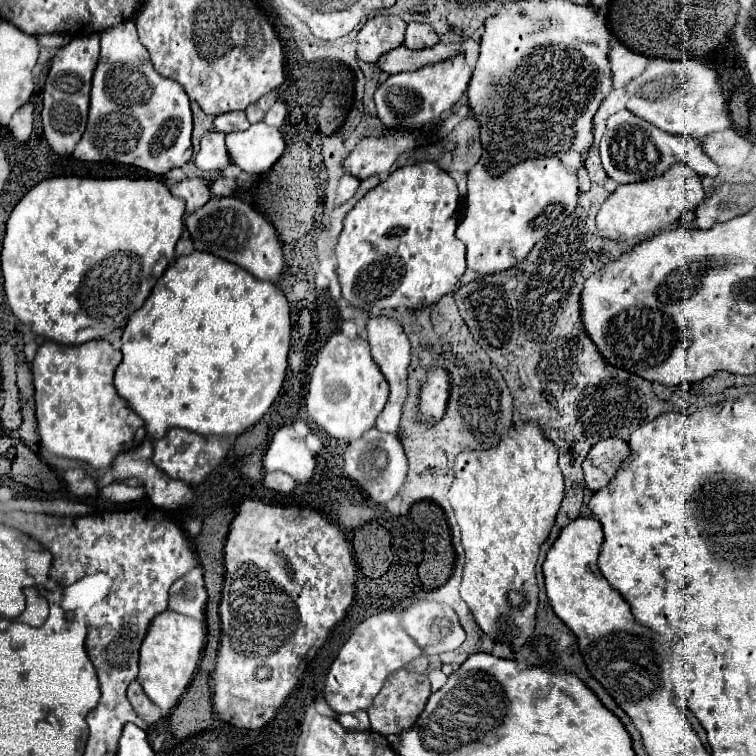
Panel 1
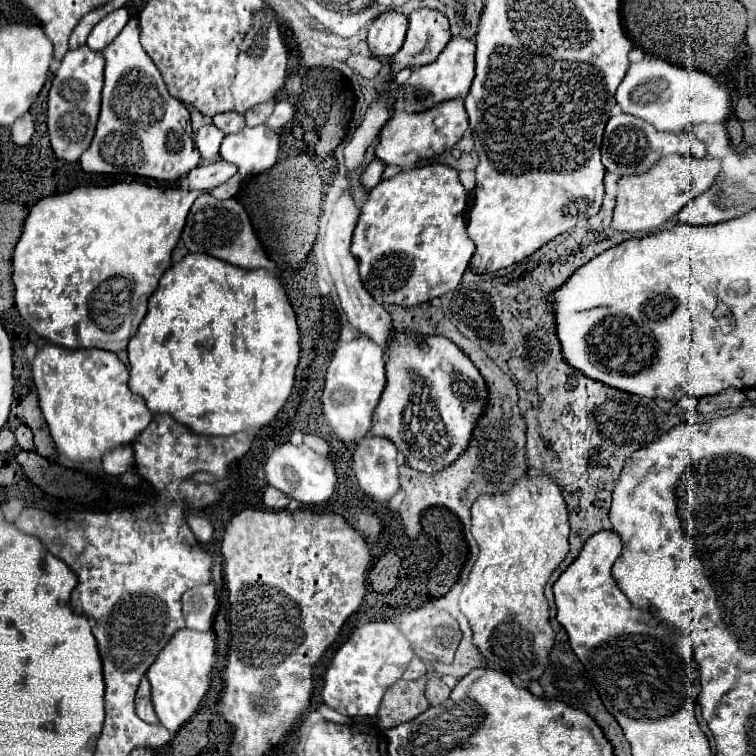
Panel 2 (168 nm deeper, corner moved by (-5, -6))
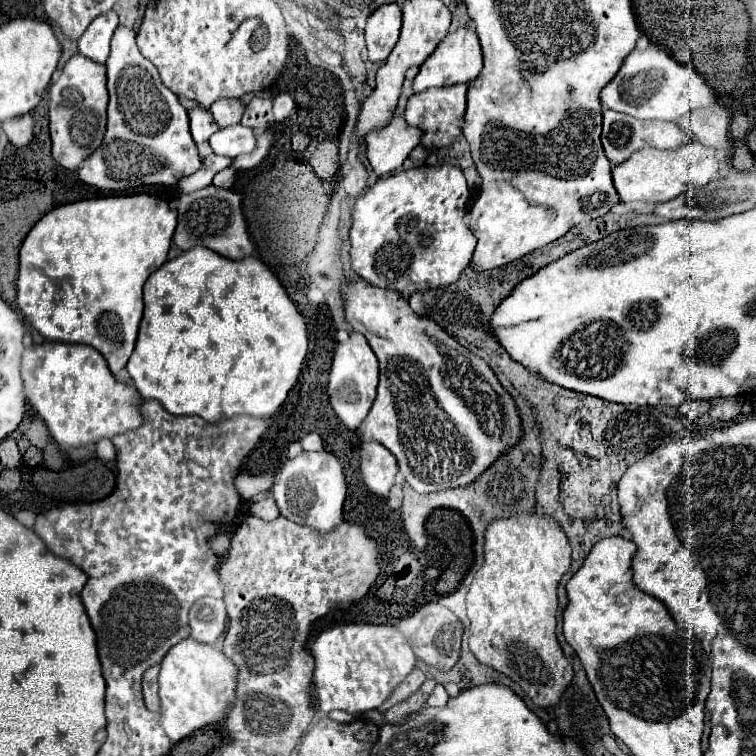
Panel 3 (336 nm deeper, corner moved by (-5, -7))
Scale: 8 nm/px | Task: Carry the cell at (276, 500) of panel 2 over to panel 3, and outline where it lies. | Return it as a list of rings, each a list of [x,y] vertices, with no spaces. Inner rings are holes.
[[[271,495],[267,499],[261,499],[261,501],[253,503],[249,507],[249,511],[251,511],[251,515],[255,515],[255,517],[259,517],[263,521],[273,521],[273,519],[279,517],[279,509],[277,509],[275,499]]]

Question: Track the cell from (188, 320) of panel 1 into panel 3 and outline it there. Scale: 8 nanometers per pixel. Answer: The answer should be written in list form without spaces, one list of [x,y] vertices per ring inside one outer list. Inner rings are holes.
[[[193,247],[181,253],[179,257],[163,263],[153,275],[149,275],[143,291],[145,291],[145,313],[141,319],[141,329],[139,329],[135,351],[131,355],[131,361],[127,363],[127,371],[143,399],[159,401],[173,415],[199,415],[207,423],[217,423],[233,415],[253,415],[253,417],[263,417],[263,419],[275,415],[275,411],[287,399],[287,393],[291,391],[291,387],[295,385],[299,377],[303,359],[307,355],[307,331],[305,331],[305,321],[301,313],[297,311],[295,303],[289,299],[287,291],[283,289],[275,273],[261,259],[249,257],[249,259],[231,261],[231,259],[217,255],[215,251],[209,251],[207,247]]]

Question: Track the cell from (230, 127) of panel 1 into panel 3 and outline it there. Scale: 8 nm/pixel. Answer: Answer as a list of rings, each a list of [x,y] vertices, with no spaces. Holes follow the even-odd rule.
[[[217,99],[217,103],[213,103],[213,107],[209,107],[209,111],[215,117],[215,123],[219,127],[229,127],[241,121],[241,115],[245,111],[245,105],[239,99]]]

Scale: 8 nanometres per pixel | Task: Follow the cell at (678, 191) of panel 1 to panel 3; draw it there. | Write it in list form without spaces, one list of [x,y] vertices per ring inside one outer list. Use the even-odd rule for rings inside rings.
[[[691,139],[689,143],[683,143],[679,149],[673,151],[661,151],[653,147],[645,147],[641,151],[635,151],[627,163],[619,163],[613,167],[613,183],[615,189],[625,203],[663,203],[669,201],[691,187],[703,187],[707,185],[719,171],[719,157],[713,147],[701,145],[697,139]],[[703,161],[715,161],[715,167],[703,167]]]

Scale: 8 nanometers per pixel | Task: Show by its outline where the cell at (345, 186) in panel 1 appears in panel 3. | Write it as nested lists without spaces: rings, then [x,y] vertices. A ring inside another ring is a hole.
[[[395,113],[389,123],[365,135],[365,157],[377,177],[401,171],[403,161],[421,143],[423,131],[407,125],[403,113]]]

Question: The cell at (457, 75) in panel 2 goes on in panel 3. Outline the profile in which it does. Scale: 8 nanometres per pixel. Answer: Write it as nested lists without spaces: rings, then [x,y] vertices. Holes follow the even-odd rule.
[[[459,27],[459,29],[451,31],[449,35],[445,35],[445,39],[441,41],[441,47],[437,47],[437,51],[421,65],[421,71],[413,81],[413,89],[415,89],[415,93],[421,93],[429,87],[467,83],[479,75],[481,67],[483,67],[483,55],[481,55],[481,45],[479,45],[477,33],[467,27]]]

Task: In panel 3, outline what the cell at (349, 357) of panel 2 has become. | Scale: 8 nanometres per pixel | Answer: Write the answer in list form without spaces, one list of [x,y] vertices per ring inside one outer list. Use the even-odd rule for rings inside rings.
[[[351,333],[349,339],[345,343],[339,343],[335,349],[333,367],[331,367],[329,385],[327,385],[331,407],[335,409],[339,419],[349,429],[357,429],[363,423],[363,419],[367,417],[367,413],[375,401],[377,381],[379,381],[379,365],[377,365],[377,357],[375,357],[373,349],[369,347],[367,339],[361,333]]]

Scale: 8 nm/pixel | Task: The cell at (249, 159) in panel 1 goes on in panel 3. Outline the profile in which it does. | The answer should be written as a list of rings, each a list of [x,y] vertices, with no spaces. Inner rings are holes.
[[[239,123],[213,133],[209,139],[209,145],[217,155],[237,157],[243,153],[251,153],[255,149],[255,133],[251,127],[245,127]]]

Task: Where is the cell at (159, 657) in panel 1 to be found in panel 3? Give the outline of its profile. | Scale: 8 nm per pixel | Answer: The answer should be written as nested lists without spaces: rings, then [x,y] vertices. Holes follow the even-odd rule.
[[[191,637],[177,647],[171,647],[169,655],[161,661],[159,695],[161,695],[161,727],[167,737],[177,743],[193,731],[219,723],[233,707],[237,689],[237,667],[213,645],[203,645]]]

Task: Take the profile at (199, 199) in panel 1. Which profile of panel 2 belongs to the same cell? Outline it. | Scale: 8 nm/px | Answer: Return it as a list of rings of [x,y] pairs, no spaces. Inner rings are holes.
[[[217,160],[205,166],[197,166],[195,170],[191,170],[185,176],[185,184],[187,190],[199,190],[203,194],[209,194],[209,190],[225,184],[233,174],[235,174],[235,166],[231,166],[225,160]]]

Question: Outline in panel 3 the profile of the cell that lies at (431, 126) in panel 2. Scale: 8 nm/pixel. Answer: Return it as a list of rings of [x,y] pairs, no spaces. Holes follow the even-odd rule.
[[[459,83],[457,87],[439,87],[439,89],[429,89],[423,93],[415,93],[405,109],[405,119],[409,125],[417,125],[425,131],[423,135],[423,145],[427,149],[441,149],[445,145],[451,145],[455,137],[461,135],[461,125],[463,125],[463,115],[467,107],[467,87],[469,83]]]

